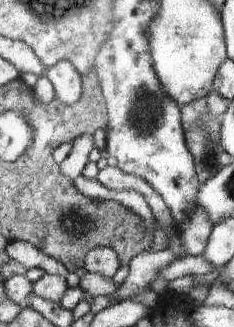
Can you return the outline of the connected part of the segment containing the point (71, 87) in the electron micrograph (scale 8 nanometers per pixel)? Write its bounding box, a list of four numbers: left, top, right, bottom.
[46,62,81,104]

